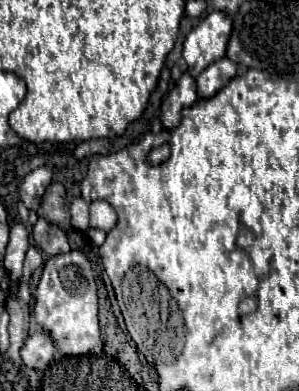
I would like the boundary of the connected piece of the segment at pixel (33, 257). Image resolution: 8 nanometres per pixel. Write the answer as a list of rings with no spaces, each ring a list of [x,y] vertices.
[[[30,246],[28,252],[26,252],[26,260],[24,260],[22,277],[19,283],[29,283],[32,272],[34,272],[38,266],[42,266],[42,262],[44,262],[42,252],[40,252],[36,246]]]

